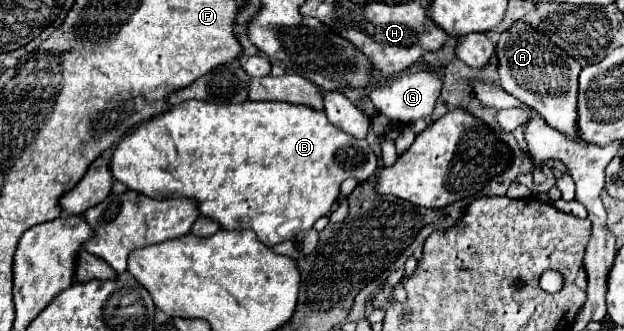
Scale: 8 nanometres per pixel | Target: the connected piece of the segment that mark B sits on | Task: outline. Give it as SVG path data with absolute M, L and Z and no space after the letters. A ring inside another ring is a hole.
M186 101L180 103L178 107L170 107L166 113L142 123L140 127L136 127L130 135L126 135L114 149L112 155L112 163L110 163L110 171L114 175L116 181L122 181L128 189L150 195L154 199L166 199L174 195L180 197L194 197L198 201L198 209L202 215L214 219L220 223L222 229L242 229L248 227L258 235L258 241L264 243L266 247L274 247L290 237L294 237L298 231L306 231L312 229L312 225L316 223L316 219L320 219L322 215L326 215L334 203L334 199L338 197L338 189L340 183L348 177L356 179L356 181L366 181L370 175L374 175L378 171L378 157L374 155L372 147L368 145L366 139L356 139L352 135L348 135L346 131L342 131L340 127L332 125L326 117L326 111L310 111L310 107L294 107L290 103L256 103L256 101L244 101L244 103L236 103L236 105L212 105L212 103L202 103L202 101ZM280 225L290 225L288 229L280 229Z

